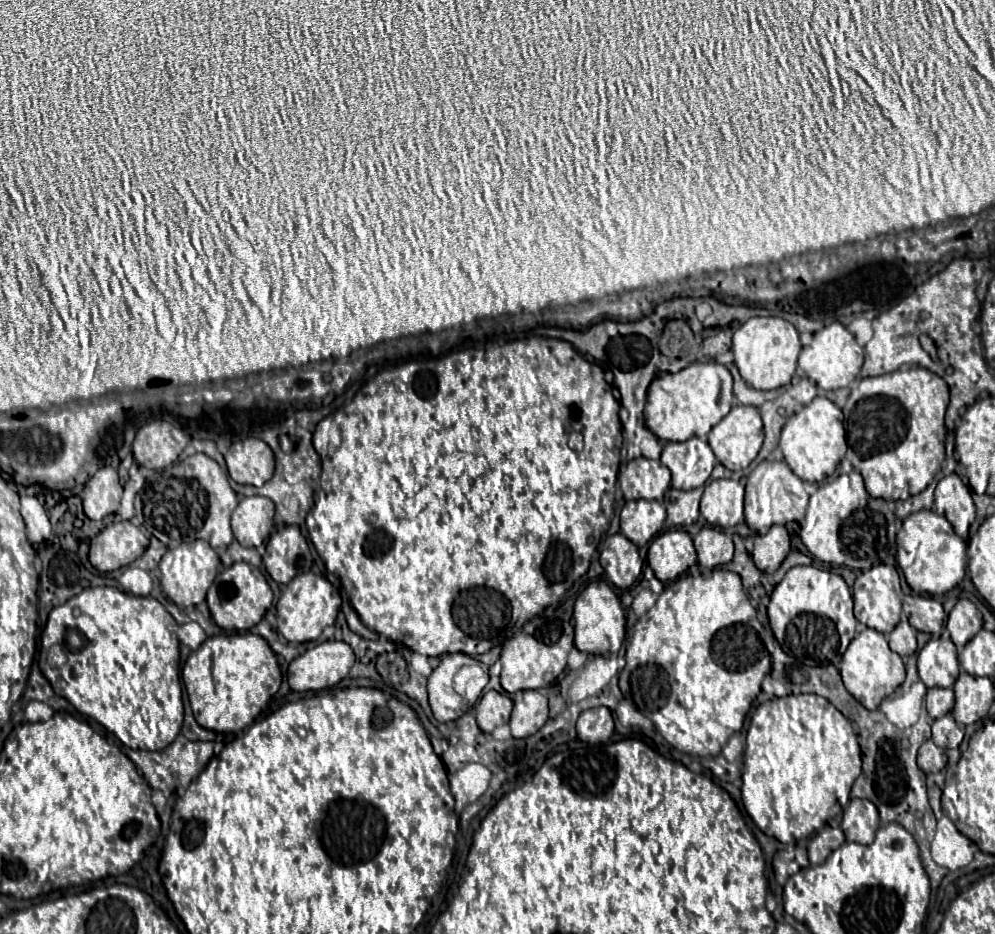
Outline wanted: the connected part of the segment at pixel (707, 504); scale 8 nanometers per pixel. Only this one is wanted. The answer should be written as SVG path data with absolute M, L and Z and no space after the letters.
M734 479L710 481L700 501L700 515L720 527L736 527L744 519L744 487Z

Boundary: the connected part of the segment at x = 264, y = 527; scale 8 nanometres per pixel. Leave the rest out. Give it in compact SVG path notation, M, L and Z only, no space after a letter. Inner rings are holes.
M242 497L232 513L232 531L242 547L260 547L270 531L274 519L274 503L266 497Z

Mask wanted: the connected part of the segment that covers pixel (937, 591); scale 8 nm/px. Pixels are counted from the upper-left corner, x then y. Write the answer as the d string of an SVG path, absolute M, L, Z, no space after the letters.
M932 509L916 511L904 519L902 529L896 535L896 546L898 567L902 569L906 583L916 593L928 593L934 597L944 595L946 591L956 587L966 575L966 541L954 533L946 517L938 515Z

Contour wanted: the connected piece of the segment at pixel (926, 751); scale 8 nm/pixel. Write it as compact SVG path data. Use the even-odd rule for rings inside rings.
M928 739L920 749L918 749L918 767L924 773L938 772L942 770L947 763L947 757L944 751L934 745L932 739Z

